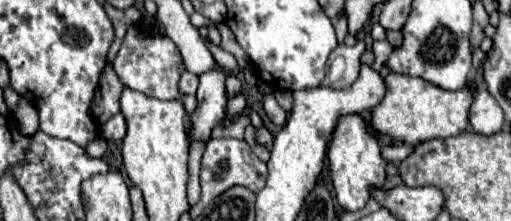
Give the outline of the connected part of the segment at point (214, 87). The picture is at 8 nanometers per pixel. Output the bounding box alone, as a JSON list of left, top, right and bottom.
[187,67,227,141]

